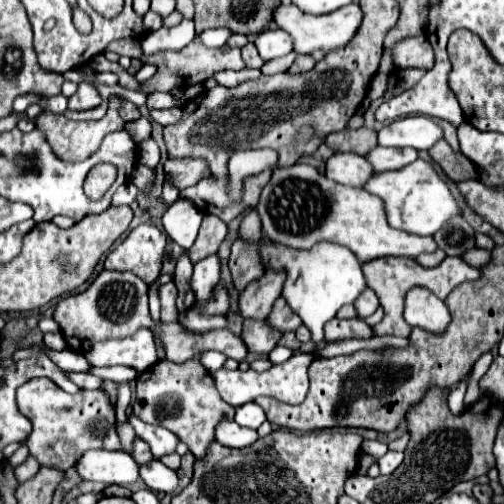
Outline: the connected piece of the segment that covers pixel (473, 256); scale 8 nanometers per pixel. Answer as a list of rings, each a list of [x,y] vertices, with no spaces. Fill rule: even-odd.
[[[467,249],[461,259],[473,267],[483,267],[491,259],[491,253],[485,249]]]

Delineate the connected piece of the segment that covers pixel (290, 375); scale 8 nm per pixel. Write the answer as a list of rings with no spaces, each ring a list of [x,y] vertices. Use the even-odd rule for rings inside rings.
[[[295,353],[289,361],[281,363],[281,365],[275,365],[271,367],[269,371],[263,371],[263,373],[257,373],[253,369],[249,371],[227,371],[227,369],[219,369],[215,373],[211,373],[215,377],[215,383],[217,383],[217,389],[219,389],[219,395],[233,407],[239,407],[247,401],[253,401],[255,397],[259,395],[267,395],[267,397],[275,397],[277,401],[283,401],[283,403],[289,403],[289,405],[297,405],[305,399],[307,395],[307,387],[309,387],[309,381],[307,381],[307,369],[309,369],[309,363],[311,363],[311,355],[309,353]]]

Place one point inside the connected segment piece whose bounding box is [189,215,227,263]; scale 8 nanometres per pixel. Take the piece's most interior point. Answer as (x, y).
(213, 230)

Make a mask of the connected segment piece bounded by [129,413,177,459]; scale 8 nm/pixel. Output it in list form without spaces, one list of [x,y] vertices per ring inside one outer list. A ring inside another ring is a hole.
[[[133,413],[129,415],[129,423],[133,425],[137,437],[143,439],[143,441],[147,441],[147,445],[151,447],[153,457],[159,459],[159,457],[169,455],[169,453],[175,451],[177,439],[175,439],[175,433],[171,433],[169,429],[165,429],[161,425],[147,425],[139,417],[135,417]]]

